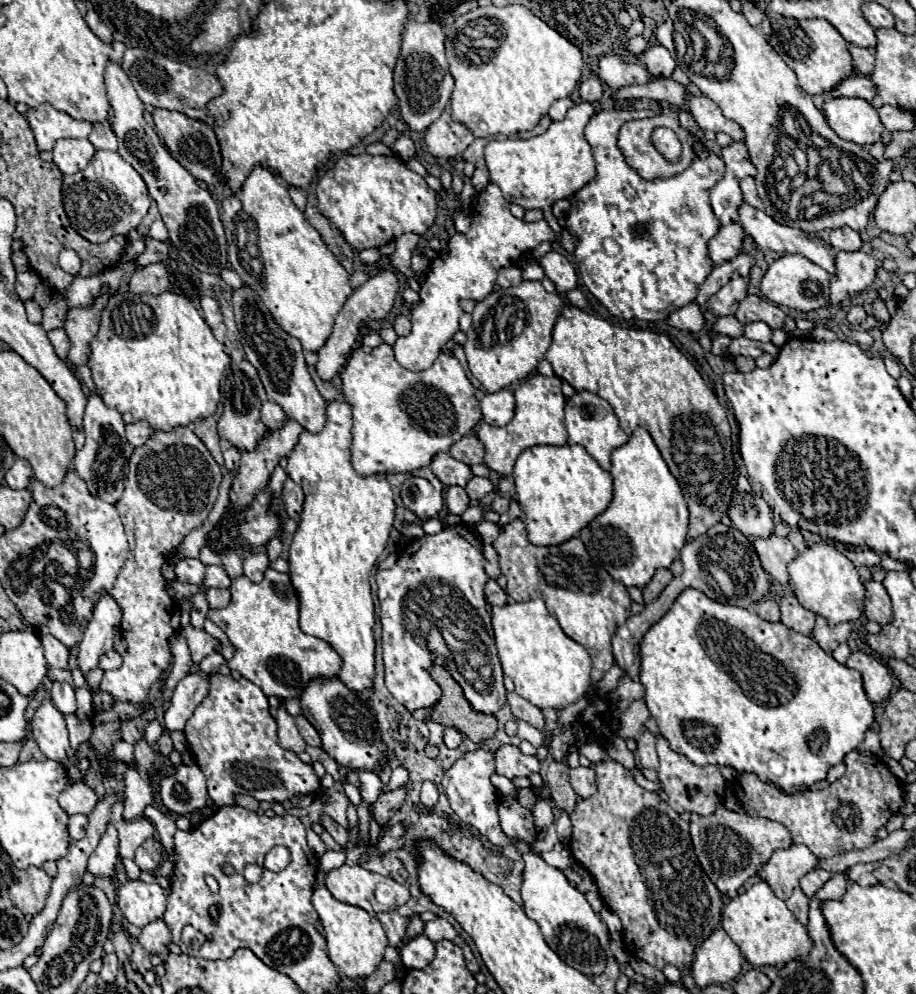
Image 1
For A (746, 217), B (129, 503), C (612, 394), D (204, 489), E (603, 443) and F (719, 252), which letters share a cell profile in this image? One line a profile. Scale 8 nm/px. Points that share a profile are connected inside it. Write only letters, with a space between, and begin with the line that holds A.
A
B D
C
E
F

